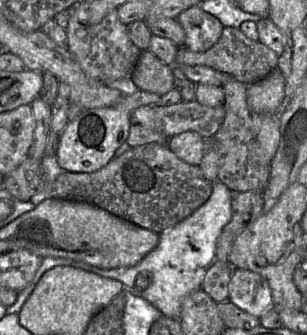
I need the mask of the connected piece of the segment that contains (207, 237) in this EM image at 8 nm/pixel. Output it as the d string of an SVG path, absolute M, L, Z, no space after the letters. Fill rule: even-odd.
M220 181L212 183L209 199L189 218L173 228L159 233L157 247L148 253L137 265L114 269L101 269L82 261L72 260L76 268L111 278L121 282L127 289L135 289L135 280L139 274L151 277L150 286L141 297L158 308L164 316L178 318L182 302L186 295L202 288L209 266L216 260L217 240L223 228L233 216L232 192Z

